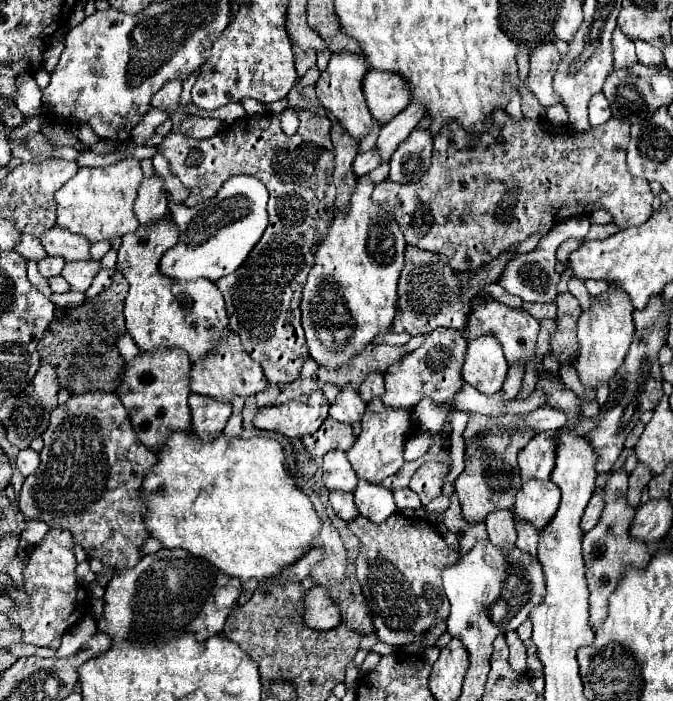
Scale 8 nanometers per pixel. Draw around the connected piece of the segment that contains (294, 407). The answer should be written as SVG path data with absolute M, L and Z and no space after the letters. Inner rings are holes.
M312 392L282 406L262 408L254 418L254 426L260 430L280 432L288 438L302 438L322 426L328 416L328 408L324 394Z

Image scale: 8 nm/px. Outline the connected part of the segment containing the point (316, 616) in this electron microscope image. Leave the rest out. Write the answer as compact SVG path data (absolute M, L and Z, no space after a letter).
M312 586L310 590L306 590L302 606L306 606L302 620L310 628L332 630L342 620L340 608L332 604L332 600L328 600L328 592L324 592L324 588L320 586Z

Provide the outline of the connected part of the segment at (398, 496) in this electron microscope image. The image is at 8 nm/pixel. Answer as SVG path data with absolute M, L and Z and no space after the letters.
M402 488L402 490L396 490L394 492L394 502L398 506L398 510L404 510L404 508L420 508L420 498L416 496L416 492L412 492L410 488Z

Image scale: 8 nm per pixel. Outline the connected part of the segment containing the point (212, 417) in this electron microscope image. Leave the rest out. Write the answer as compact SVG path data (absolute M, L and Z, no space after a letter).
M190 394L188 404L192 412L192 430L200 440L218 436L232 414L232 404L212 400L210 396L202 394Z

